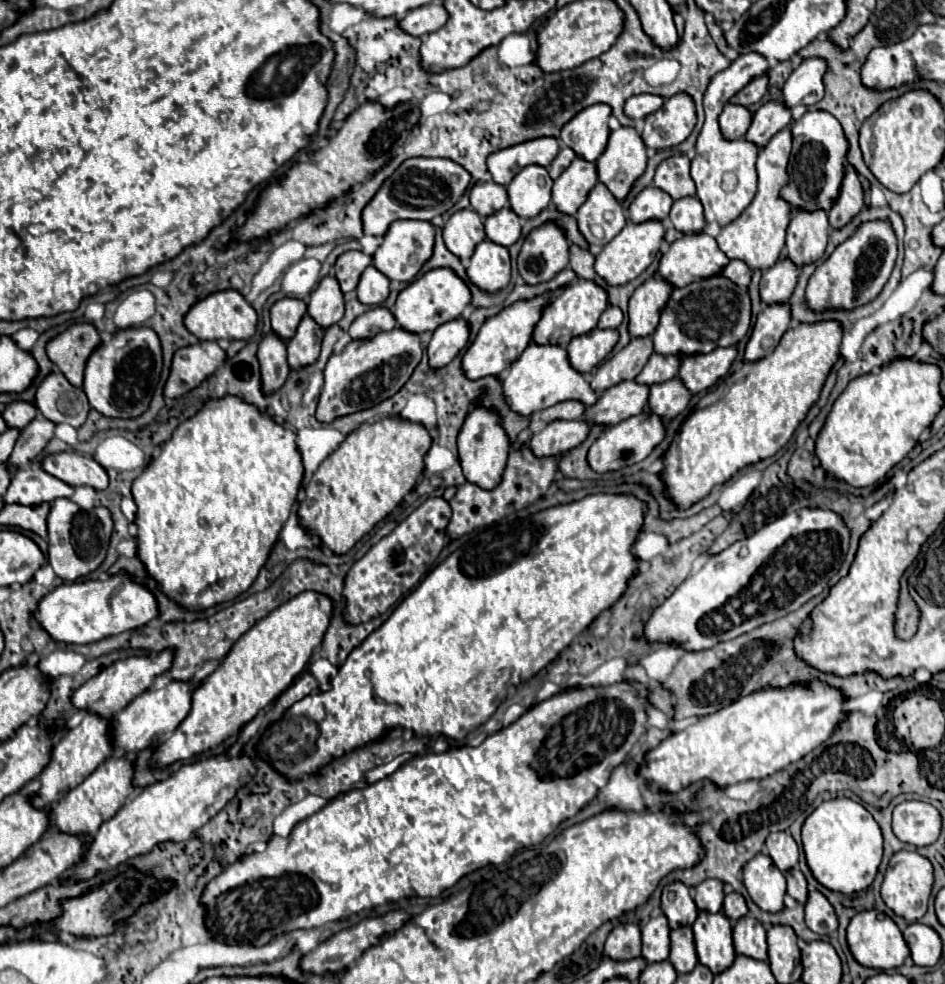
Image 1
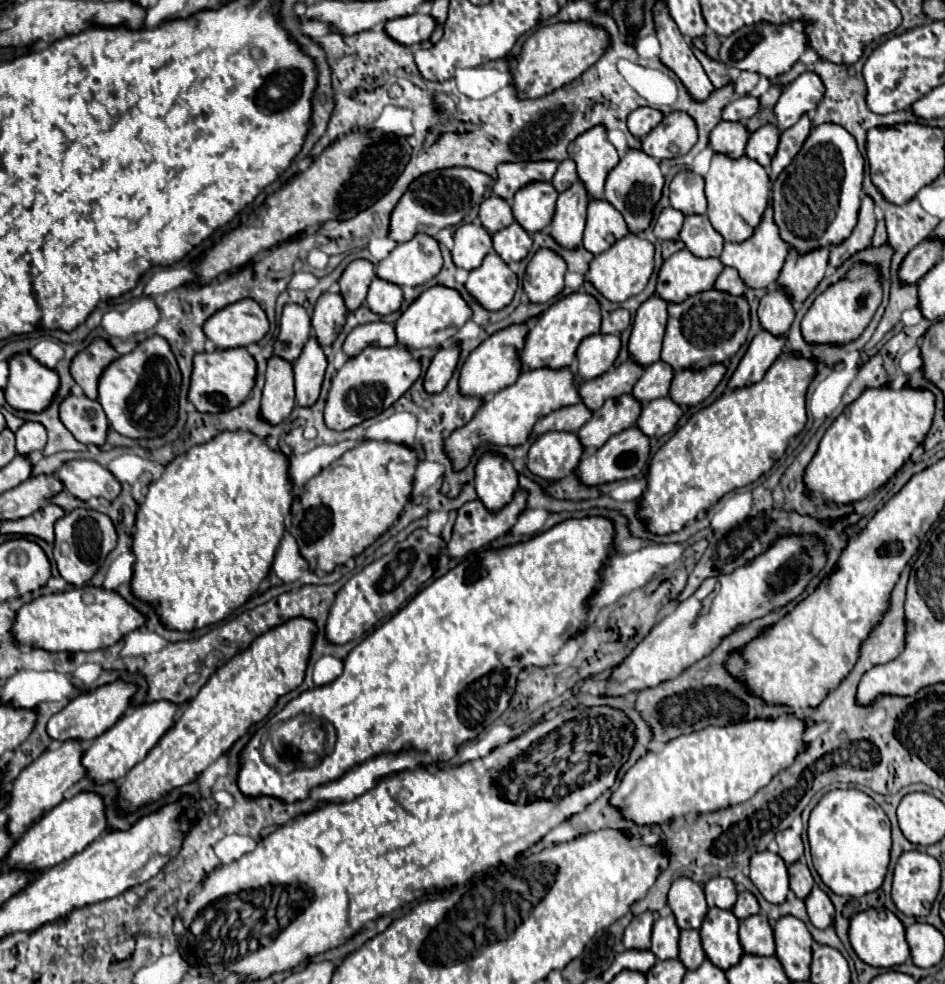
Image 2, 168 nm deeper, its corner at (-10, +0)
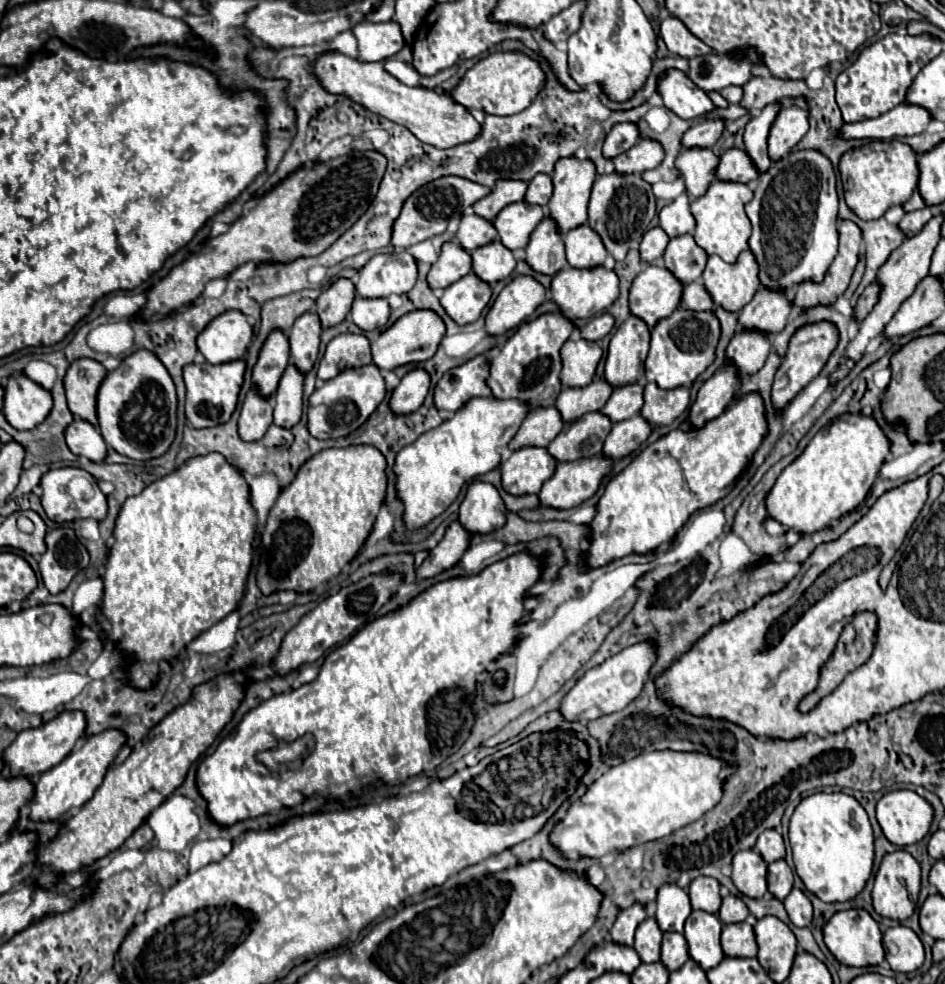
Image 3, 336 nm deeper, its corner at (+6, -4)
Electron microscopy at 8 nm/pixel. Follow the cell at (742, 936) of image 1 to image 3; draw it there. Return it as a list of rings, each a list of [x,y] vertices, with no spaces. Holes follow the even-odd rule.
[[[748,922],[726,924],[722,930],[722,950],[726,956],[752,958],[758,952],[754,930]]]

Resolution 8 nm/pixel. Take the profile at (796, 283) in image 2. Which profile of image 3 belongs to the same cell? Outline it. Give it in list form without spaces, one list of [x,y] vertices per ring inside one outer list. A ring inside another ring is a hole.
[[[760,288],[754,298],[742,308],[740,326],[764,330],[768,334],[780,332],[792,310],[792,298],[788,290]]]

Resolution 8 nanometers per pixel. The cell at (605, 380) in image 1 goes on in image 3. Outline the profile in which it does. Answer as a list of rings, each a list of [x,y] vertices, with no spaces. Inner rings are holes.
[[[596,378],[592,384],[584,388],[562,388],[556,408],[562,414],[564,422],[574,422],[586,412],[602,410],[612,394],[612,386],[604,378]]]

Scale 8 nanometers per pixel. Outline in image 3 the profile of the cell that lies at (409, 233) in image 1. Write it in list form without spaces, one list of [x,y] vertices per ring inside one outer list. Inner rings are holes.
[[[408,250],[394,252],[394,254],[376,254],[360,270],[360,280],[356,284],[356,292],[362,298],[386,298],[390,294],[404,294],[414,288],[416,278],[418,278],[418,266],[416,266],[414,256]]]

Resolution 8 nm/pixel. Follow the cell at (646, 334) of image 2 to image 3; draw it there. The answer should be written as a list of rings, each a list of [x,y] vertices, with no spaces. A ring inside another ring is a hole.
[[[628,316],[610,340],[604,370],[610,386],[626,386],[644,378],[644,358],[648,354],[648,344],[648,324],[636,316]]]

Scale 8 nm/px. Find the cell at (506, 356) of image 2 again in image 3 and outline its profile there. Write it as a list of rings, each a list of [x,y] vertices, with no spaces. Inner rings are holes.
[[[484,354],[470,358],[468,362],[448,370],[434,388],[434,404],[438,410],[458,410],[468,398],[492,396],[486,384],[490,364]]]

